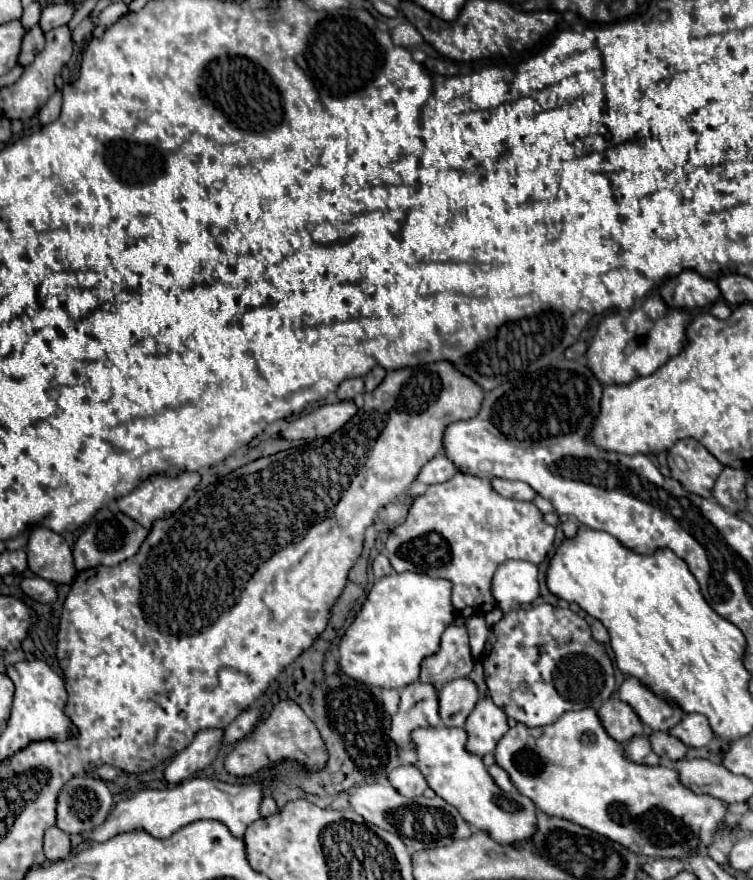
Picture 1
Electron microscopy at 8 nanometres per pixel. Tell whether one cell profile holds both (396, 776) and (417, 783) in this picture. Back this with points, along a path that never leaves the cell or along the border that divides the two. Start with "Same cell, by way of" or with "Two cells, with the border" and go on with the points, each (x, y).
Same cell, by way of (407, 776)

